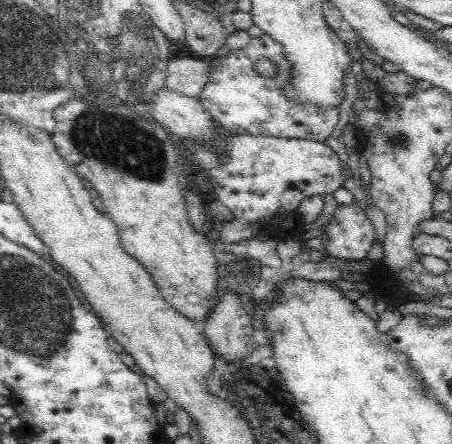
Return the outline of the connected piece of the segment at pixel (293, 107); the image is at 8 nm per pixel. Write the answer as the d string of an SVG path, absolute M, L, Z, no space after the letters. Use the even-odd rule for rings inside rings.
M263 34L259 38L253 38L250 43L241 50L236 50L224 60L216 72L212 73L207 85L204 85L199 95L200 102L213 120L217 121L223 129L229 132L266 134L267 137L278 137L286 139L315 140L324 142L331 136L339 122L339 109L334 106L319 106L317 103L291 102L285 94L286 80L293 75L290 62L282 53L282 46L274 41L269 35ZM267 59L275 64L275 75L262 75L255 71L255 62Z

